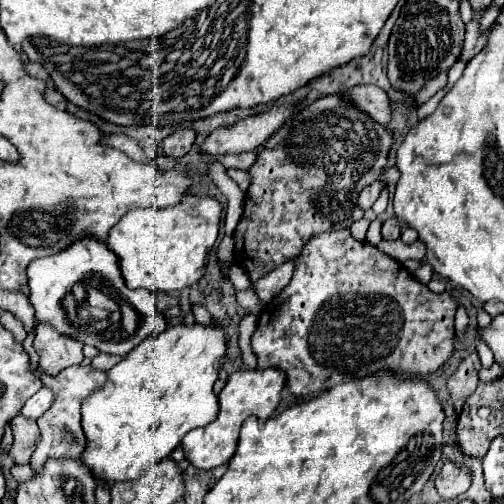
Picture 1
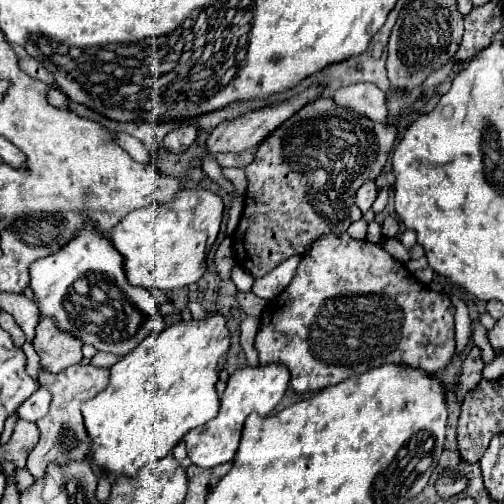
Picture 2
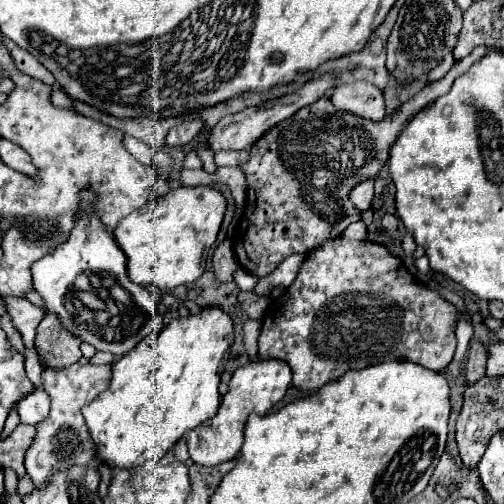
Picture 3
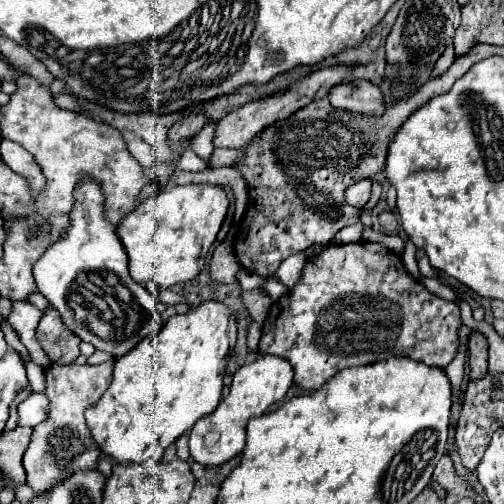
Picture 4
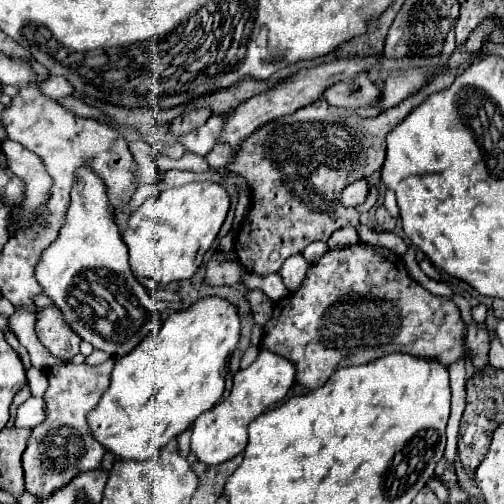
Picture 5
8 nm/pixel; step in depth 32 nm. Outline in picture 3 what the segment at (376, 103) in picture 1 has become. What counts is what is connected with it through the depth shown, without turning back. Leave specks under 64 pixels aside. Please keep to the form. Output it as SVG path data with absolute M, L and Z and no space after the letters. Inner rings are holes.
M352 82L346 86L338 86L332 90L332 102L336 108L344 108L348 112L354 112L364 118L372 120L384 120L386 118L386 106L384 106L384 94L378 86L370 82Z

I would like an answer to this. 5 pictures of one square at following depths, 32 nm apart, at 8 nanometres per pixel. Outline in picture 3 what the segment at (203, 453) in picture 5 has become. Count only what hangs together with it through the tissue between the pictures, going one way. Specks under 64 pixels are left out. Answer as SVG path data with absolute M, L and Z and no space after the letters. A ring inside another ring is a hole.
M258 360L250 366L238 368L232 374L232 380L228 384L228 392L220 400L220 410L212 420L206 420L204 424L196 426L188 436L188 454L192 462L200 466L218 466L222 462L234 460L236 454L240 452L240 446L244 442L244 424L252 412L264 416L272 410L274 404L278 404L288 386L292 382L292 372L290 366L282 360Z

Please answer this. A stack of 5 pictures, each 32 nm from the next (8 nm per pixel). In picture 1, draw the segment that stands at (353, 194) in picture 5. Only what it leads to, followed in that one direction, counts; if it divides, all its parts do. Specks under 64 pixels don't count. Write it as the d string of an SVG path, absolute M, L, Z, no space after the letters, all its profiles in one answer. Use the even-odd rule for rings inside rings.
M376 180L374 184L370 184L368 188L364 188L362 190L362 194L360 194L360 198L358 198L358 202L360 202L360 208L364 208L364 210L368 210L368 208L372 208L372 204L378 200L378 196L380 196L380 192L384 190L384 182L382 180Z

